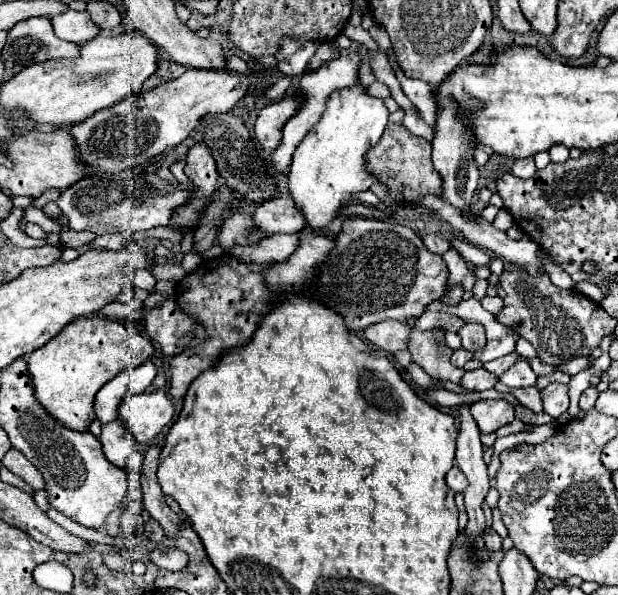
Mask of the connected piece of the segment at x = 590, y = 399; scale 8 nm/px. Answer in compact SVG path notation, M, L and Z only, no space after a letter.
M589 386L589 388L581 394L579 408L581 408L581 410L589 410L589 408L593 408L593 406L595 406L597 396L599 396L599 390L597 390L597 388L593 388L593 386Z

